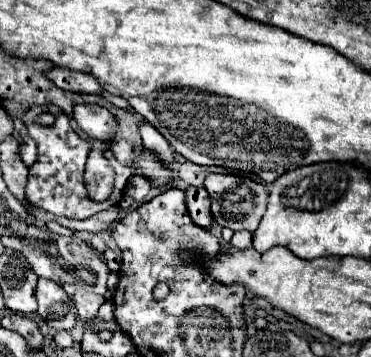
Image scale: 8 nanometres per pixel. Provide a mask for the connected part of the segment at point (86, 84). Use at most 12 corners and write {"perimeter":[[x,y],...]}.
{"perimeter":[[68,69],[46,73],[60,89],[100,95],[100,83],[88,73]]}

